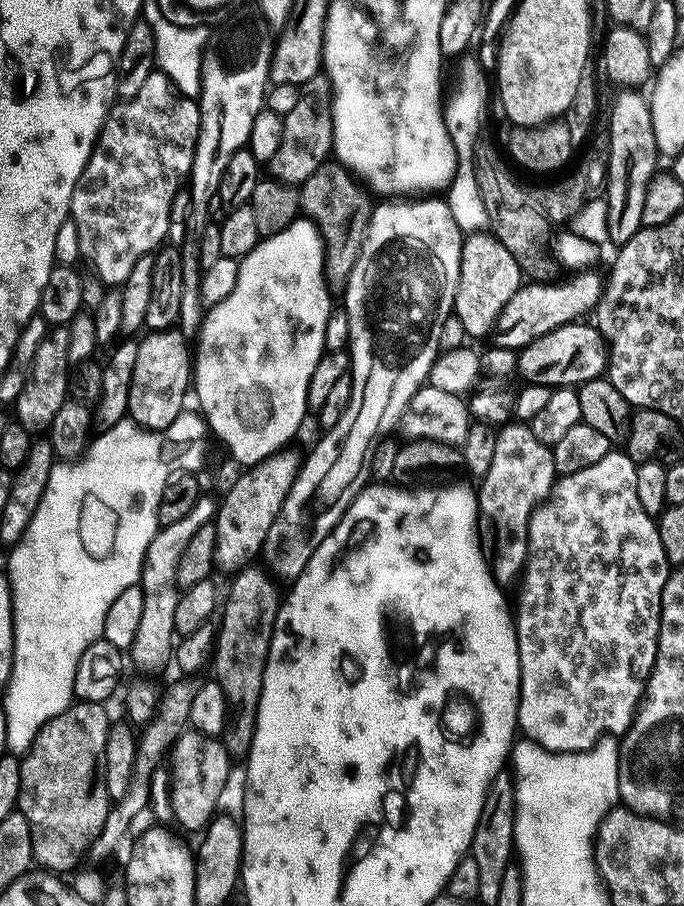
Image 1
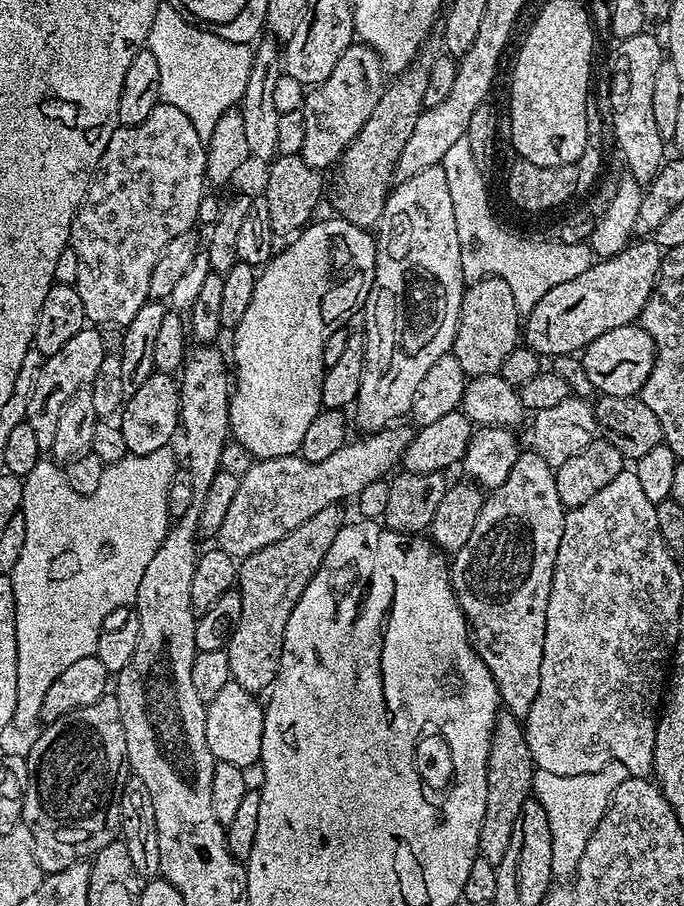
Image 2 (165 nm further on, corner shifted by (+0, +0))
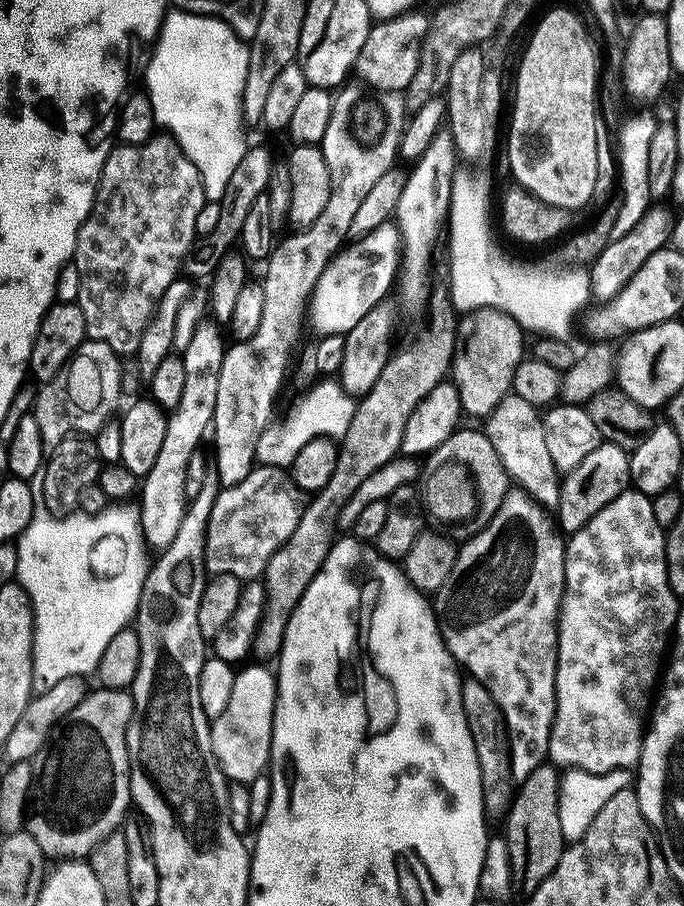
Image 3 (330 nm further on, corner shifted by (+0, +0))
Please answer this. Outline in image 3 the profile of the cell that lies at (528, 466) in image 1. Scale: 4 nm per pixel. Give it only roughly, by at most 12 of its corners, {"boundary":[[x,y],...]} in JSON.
{"boundary":[[509,491],[434,594],[498,702],[512,778],[548,760],[566,540]]}

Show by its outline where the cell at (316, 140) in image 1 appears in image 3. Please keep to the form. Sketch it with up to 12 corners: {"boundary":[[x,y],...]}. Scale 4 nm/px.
{"boundary":[[412,10],[373,23],[354,69],[369,89],[403,93],[430,23]]}

